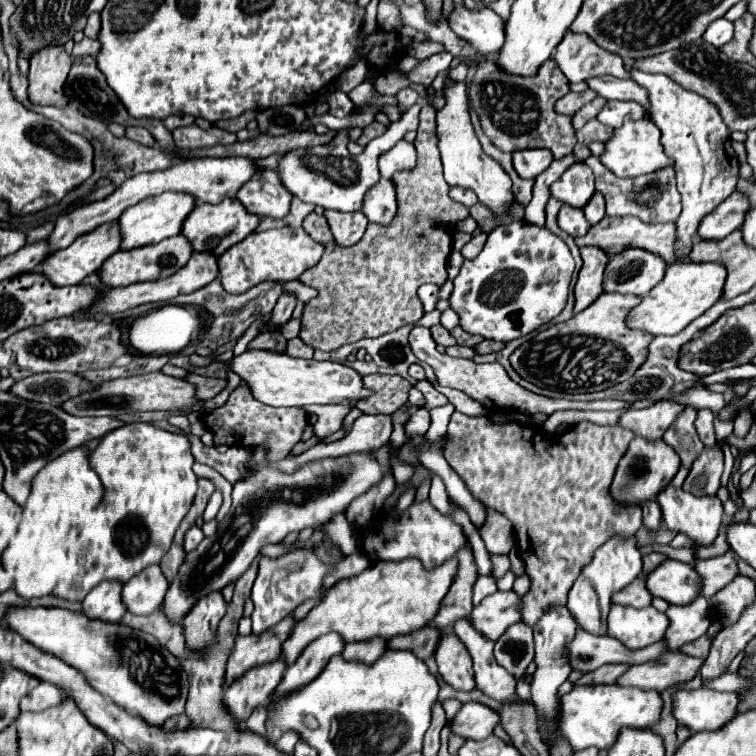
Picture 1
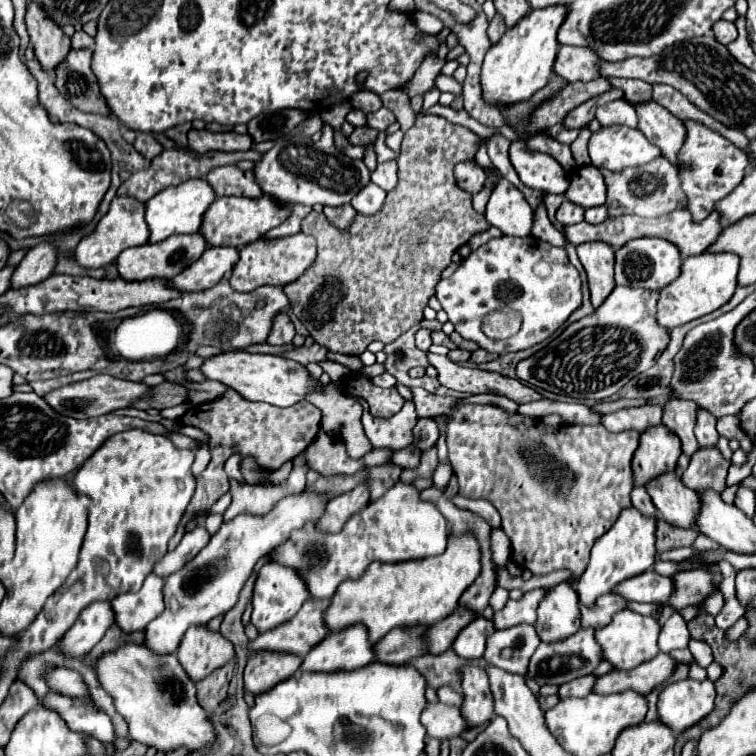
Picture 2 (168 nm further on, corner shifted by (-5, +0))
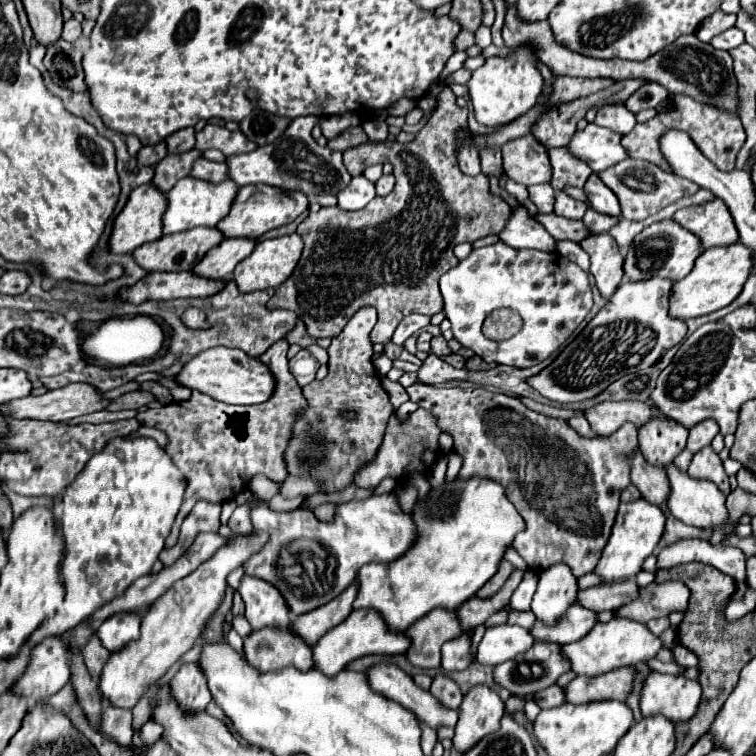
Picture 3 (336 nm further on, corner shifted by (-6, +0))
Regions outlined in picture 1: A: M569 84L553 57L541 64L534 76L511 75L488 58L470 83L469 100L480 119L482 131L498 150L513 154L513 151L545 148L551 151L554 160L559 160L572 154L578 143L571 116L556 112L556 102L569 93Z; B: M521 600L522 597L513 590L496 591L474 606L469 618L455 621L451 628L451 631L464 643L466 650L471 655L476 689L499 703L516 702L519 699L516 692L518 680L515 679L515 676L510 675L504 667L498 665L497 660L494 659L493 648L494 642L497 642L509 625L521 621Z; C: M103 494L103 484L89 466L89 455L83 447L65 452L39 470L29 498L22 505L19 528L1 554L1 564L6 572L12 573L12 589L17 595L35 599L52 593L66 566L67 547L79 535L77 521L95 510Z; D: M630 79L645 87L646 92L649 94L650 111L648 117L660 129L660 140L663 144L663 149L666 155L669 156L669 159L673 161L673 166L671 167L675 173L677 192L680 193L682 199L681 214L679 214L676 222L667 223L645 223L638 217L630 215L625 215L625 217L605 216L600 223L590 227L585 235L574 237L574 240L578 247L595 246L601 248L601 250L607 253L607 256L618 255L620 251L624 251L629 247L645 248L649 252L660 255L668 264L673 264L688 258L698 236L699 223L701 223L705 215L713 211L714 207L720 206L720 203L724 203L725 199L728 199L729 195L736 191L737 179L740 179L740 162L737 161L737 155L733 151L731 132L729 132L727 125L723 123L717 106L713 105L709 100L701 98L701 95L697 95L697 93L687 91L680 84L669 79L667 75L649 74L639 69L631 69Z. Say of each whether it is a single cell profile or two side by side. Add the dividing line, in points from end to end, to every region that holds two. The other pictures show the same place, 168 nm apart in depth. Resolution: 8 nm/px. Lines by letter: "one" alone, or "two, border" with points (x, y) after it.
A: one
B: two, border (469, 618), (472, 626), (493, 642)
C: one
D: two, border (676, 222), (675, 256), (678, 260)

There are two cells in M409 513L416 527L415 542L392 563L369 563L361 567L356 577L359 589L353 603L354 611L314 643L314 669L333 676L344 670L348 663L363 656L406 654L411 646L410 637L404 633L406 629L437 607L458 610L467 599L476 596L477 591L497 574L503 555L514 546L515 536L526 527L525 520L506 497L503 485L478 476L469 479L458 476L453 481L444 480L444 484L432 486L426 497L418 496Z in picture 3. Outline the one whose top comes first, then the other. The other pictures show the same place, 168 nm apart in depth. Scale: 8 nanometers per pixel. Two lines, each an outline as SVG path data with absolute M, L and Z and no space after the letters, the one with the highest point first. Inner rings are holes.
M458 476L453 481L444 480L444 484L432 486L426 497L418 496L409 513L416 527L416 539L411 548L392 563L369 563L361 567L356 577L359 589L353 608L379 611L393 632L405 632L437 607L458 610L467 599L476 596L477 591L497 574L503 555L514 546L515 536L526 527L525 520L506 497L503 485L478 476L469 479Z
M354 609L353 612L333 629L322 635L312 646L315 668L325 675L333 676L346 668L354 659L363 656L396 656L406 654L411 646L411 639L404 632L393 632L379 611L375 609Z

